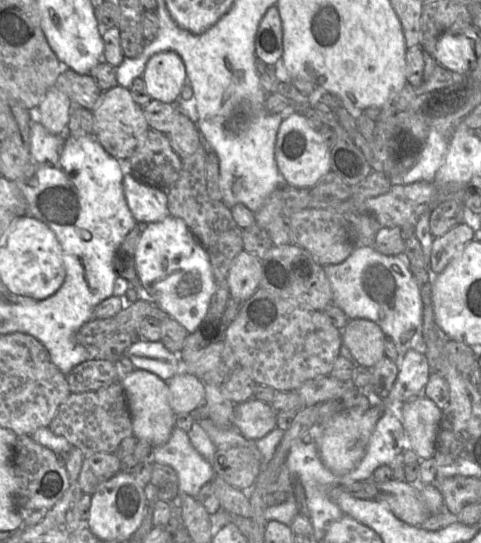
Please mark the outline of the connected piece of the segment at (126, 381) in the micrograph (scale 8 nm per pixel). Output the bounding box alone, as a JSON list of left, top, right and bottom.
[121,368,176,447]

